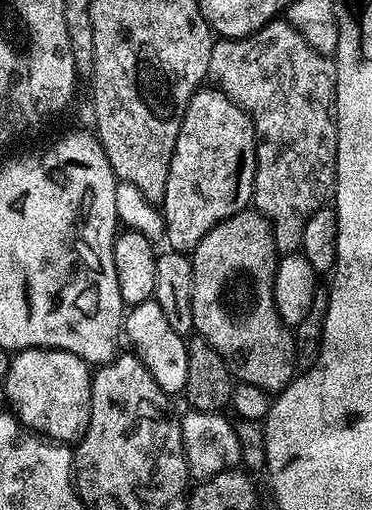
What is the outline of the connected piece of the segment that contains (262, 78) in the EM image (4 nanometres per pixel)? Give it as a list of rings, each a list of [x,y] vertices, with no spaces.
[[[275,20],[261,26],[254,34],[249,34],[246,38],[223,38],[215,41],[210,57],[211,79],[218,78],[217,85],[226,97],[242,109],[251,122],[254,124],[254,136],[256,145],[254,147],[254,197],[252,199],[253,209],[259,214],[263,214],[272,228],[274,243],[279,255],[299,253],[302,237],[304,236],[304,224],[308,224],[308,216],[316,212],[322,206],[331,201],[334,192],[334,182],[338,178],[338,123],[336,121],[336,111],[334,109],[334,68],[336,62],[333,57],[316,52],[308,44],[308,40],[293,26],[291,22],[285,20]]]

